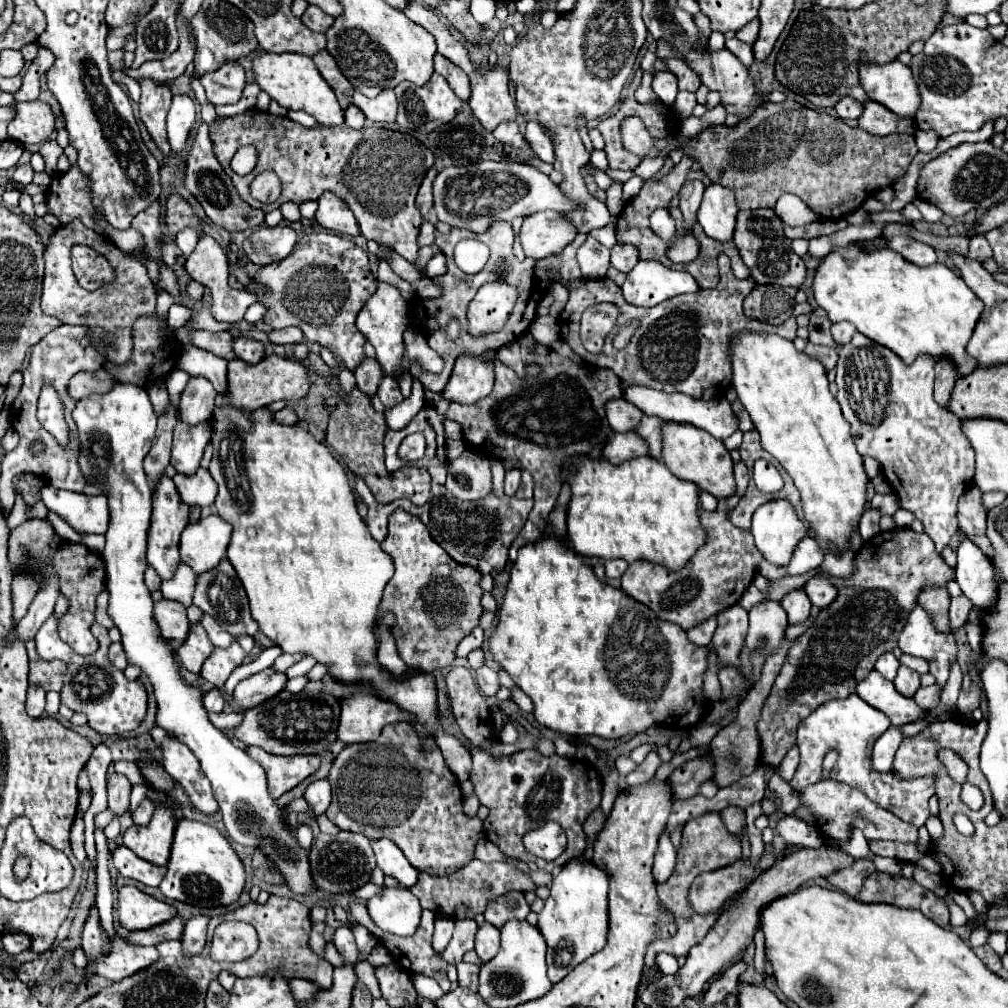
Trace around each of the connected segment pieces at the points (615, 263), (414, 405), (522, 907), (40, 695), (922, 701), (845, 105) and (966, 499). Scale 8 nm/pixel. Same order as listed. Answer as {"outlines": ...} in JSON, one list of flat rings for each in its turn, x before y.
{"outlines":[[[618,241,612,247,612,267,616,267,618,271,630,273,638,261,640,261,640,257,638,257,638,249,634,245]],[[415,378,412,383,410,399,404,399,404,403,384,411,388,427,392,431,404,429,410,423,410,419,422,409,422,405,424,405,424,389,422,389,422,383]],[[512,891,488,901,484,917,488,923,500,929,508,919,524,919,528,913,530,913,530,905,526,903,524,895,518,891]],[[30,685,28,687,28,699,26,699,26,711,30,717,38,719,44,715,44,703,46,703,46,691,42,687]],[[938,685,920,687,916,693,916,703,922,709,934,709,940,703,940,693,942,693,942,687,938,687]],[[844,97,844,99,836,105,836,113,838,113,838,117,840,117,842,121,850,121,850,119,856,121,858,115,862,115,860,103,854,101,854,99,850,99,850,97]],[[970,485,958,503,958,521,960,529,968,535,984,535,986,533,986,507,982,505,982,493,978,487]]]}

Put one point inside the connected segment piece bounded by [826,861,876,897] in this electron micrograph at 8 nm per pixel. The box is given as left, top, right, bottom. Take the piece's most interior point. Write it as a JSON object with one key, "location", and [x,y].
{"location":[849,880]}

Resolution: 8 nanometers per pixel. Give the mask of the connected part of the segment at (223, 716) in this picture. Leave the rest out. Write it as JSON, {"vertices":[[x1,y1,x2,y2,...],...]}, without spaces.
{"vertices":[[208,713,208,717,210,723,214,723,218,729,232,729,242,721,242,715,236,713]]}

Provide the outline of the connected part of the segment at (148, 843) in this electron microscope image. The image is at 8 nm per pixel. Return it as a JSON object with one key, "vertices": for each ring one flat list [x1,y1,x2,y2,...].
{"vertices":[[148,791,148,799,154,799,154,815,148,827,130,827,124,833,124,845,132,849,144,861,154,865,166,865,170,859,170,843,174,841,174,827,178,819,168,807,168,795,162,791]]}

